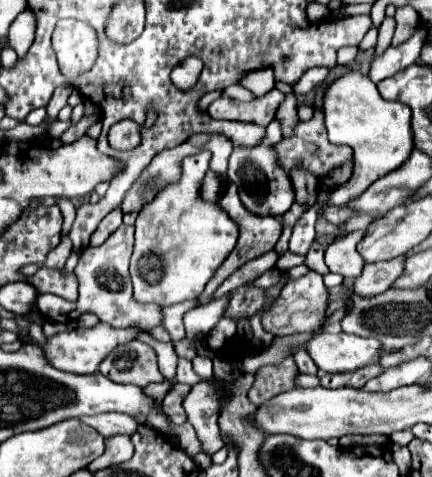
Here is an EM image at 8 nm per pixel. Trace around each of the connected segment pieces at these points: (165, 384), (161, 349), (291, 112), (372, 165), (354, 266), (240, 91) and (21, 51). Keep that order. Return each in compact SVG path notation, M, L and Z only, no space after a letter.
M164 379L161 383L151 383L143 388L144 394L148 397L152 397L156 401L156 405L161 408L162 401L168 393L170 383Z
M138 333L136 335L138 341L150 345L154 351L156 351L156 357L158 357L158 367L160 367L160 373L172 381L172 377L176 375L176 361L178 361L178 355L176 355L176 349L174 349L174 343L162 343L162 341L156 341L150 333Z
M286 95L284 105L280 105L280 113L276 117L282 119L282 133L284 135L292 133L292 125L298 121L298 117L296 117L296 97L294 95Z
M352 71L330 85L324 97L326 129L332 143L348 145L354 151L352 175L336 187L328 205L346 205L360 197L376 179L398 169L414 151L414 135L410 127L410 109L396 101L380 97L376 85L362 73Z
M364 231L348 233L342 241L326 247L326 265L332 273L342 277L358 277L364 267L364 259L358 255L356 245L364 237Z
M230 85L230 87L226 87L224 91L222 91L222 95L224 97L228 97L228 99L238 99L238 101L242 101L242 97L254 97L246 87L242 87L242 85Z
M28 9L24 13L20 13L16 17L16 21L12 23L10 35L8 35L8 45L18 53L18 59L22 59L32 41L34 41L34 29L36 29L36 21L32 21L32 13L28 13Z

